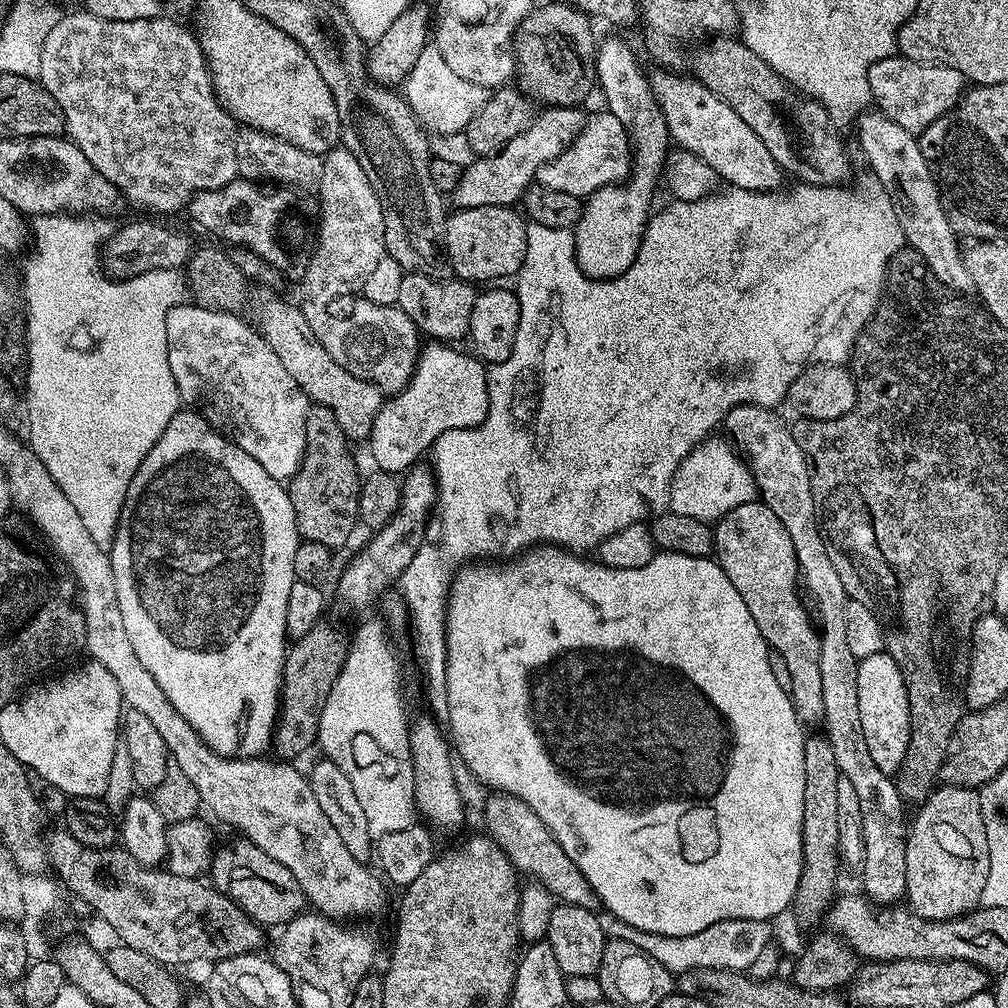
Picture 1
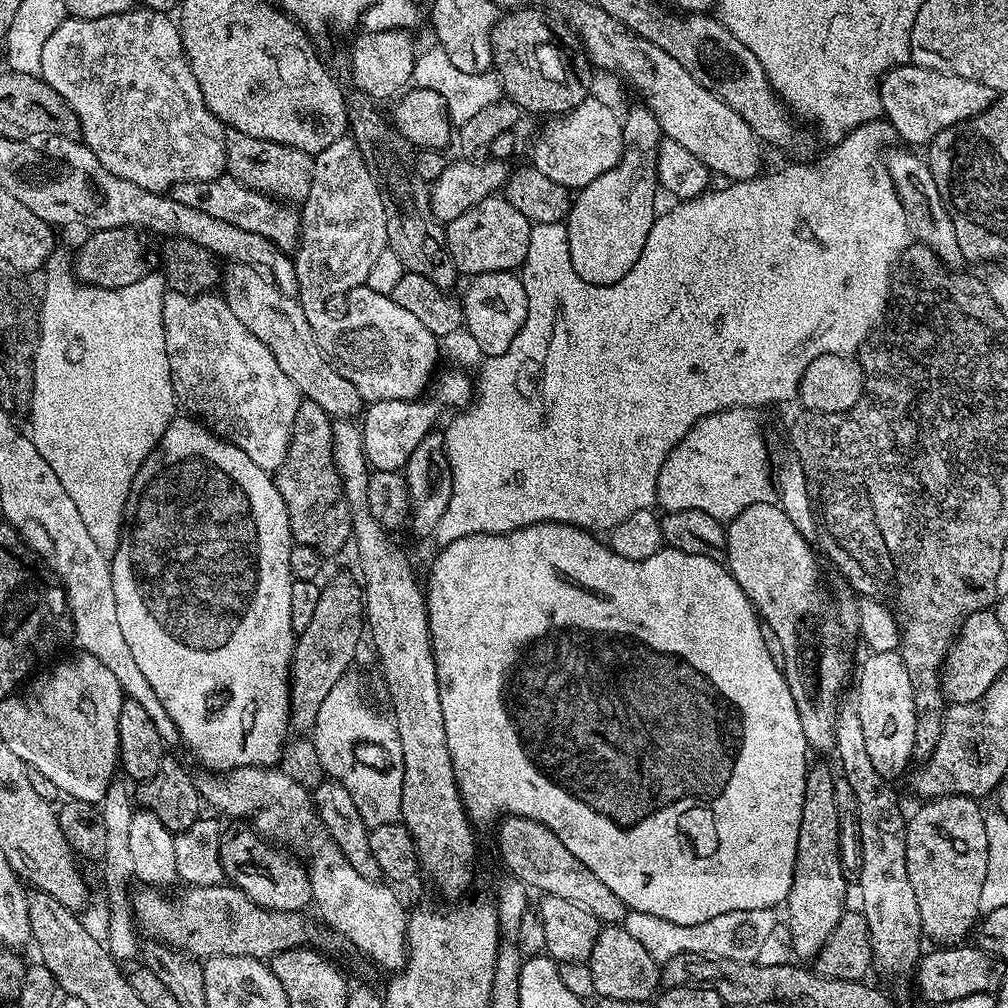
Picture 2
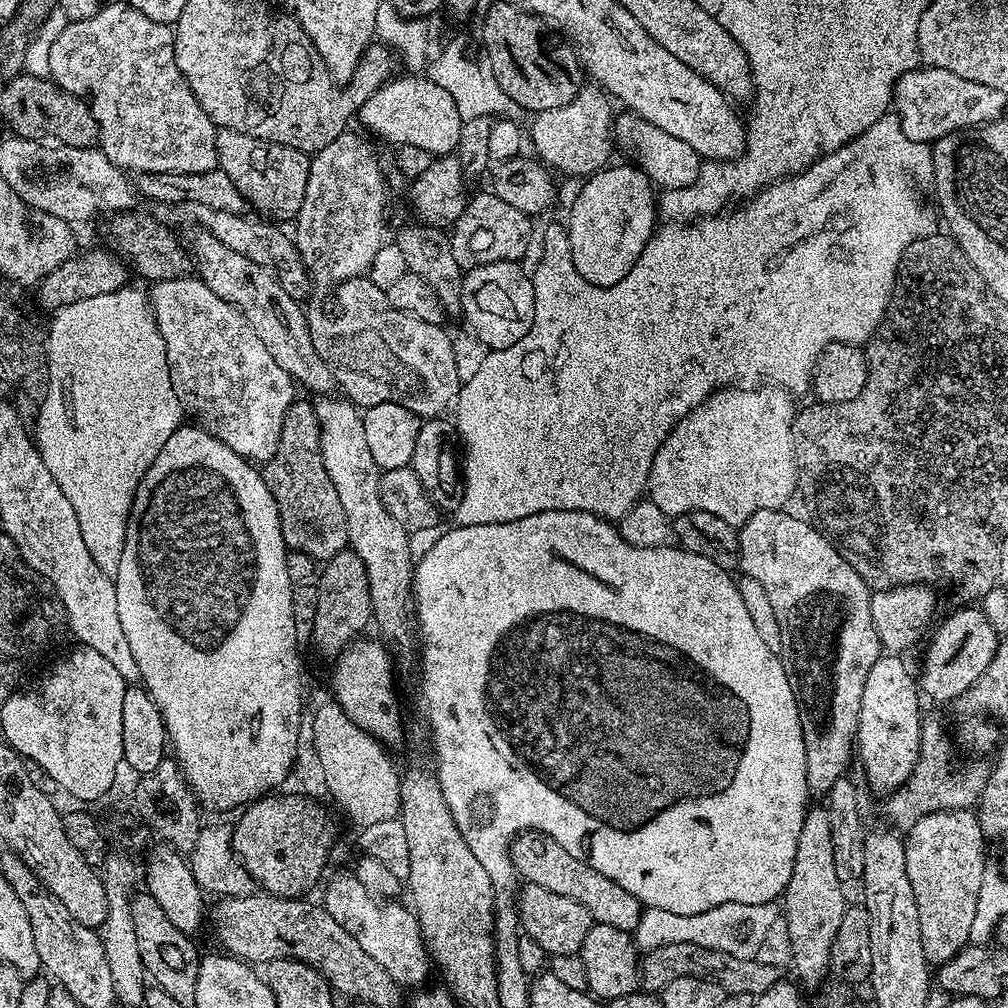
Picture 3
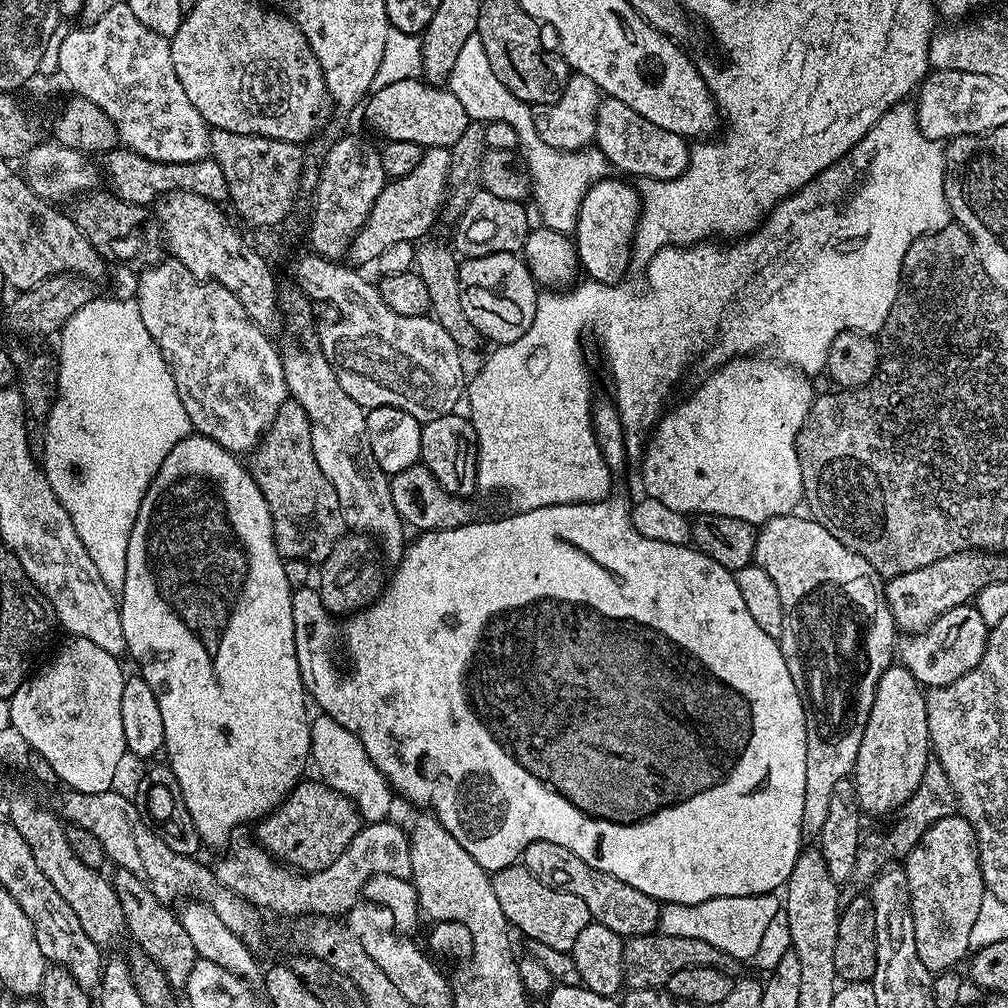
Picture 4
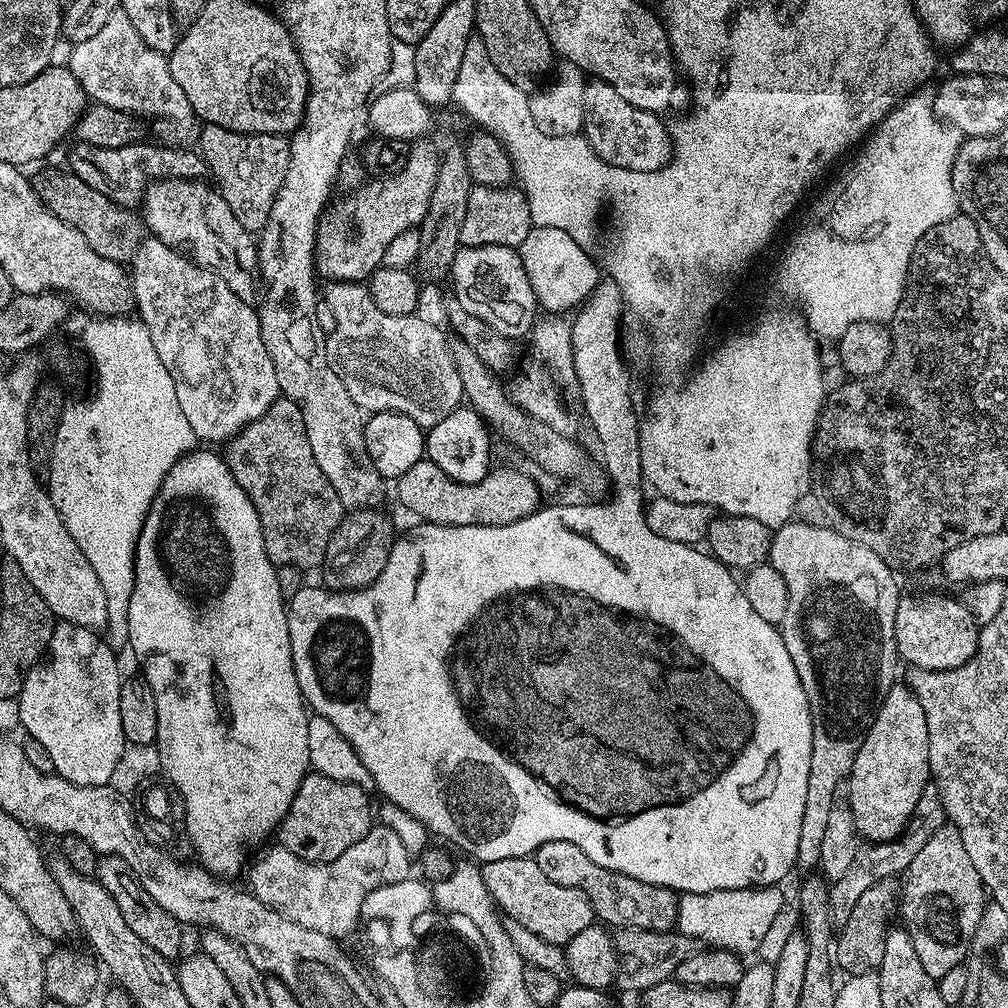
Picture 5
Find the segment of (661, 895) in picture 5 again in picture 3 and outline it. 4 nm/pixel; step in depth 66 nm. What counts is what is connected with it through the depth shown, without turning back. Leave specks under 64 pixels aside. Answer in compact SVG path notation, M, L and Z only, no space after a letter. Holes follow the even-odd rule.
M522 832L512 842L514 866L521 881L546 886L546 890L554 890L554 894L562 894L562 898L574 898L592 915L597 924L614 926L614 930L635 933L642 905L630 890L622 890L618 882L606 878L606 874L598 874L594 866L590 866L582 858L574 858L566 846L554 842L541 832Z

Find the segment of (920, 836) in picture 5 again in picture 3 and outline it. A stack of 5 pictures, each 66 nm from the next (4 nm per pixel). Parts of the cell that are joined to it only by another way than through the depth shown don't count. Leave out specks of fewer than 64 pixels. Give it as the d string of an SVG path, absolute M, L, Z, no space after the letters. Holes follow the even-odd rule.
M938 716L921 719L922 738L919 756L910 778L895 792L889 793L884 810L890 816L902 816L902 830L911 829L918 818L938 810L971 809L984 795L991 779L991 767L982 760L962 760L955 752L949 729Z

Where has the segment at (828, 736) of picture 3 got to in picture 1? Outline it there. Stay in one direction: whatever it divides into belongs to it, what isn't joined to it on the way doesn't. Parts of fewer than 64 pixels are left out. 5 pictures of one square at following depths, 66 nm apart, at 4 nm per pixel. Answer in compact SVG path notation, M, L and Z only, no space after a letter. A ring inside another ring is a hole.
M755 499L749 504L734 506L734 510L715 521L714 535L716 563L726 578L734 582L734 590L742 594L742 602L746 602L754 622L758 622L758 630L762 638L767 640L769 649L782 654L786 662L790 673L788 692L796 717L800 719L801 725L819 725L824 718L822 670L819 669L820 633L798 591L800 567L794 554L794 542L790 542L790 534L786 534L786 526L778 522L774 510Z

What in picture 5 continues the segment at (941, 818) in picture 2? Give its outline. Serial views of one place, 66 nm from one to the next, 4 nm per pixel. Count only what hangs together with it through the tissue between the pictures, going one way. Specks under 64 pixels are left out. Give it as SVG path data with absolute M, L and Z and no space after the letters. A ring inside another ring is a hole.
M940 828L910 862L898 900L899 915L904 915L902 927L910 934L926 974L940 981L954 966L969 959L974 930L978 930L985 903L985 886L978 878L978 870L974 870L974 862L970 862L970 854L966 854L960 829Z

